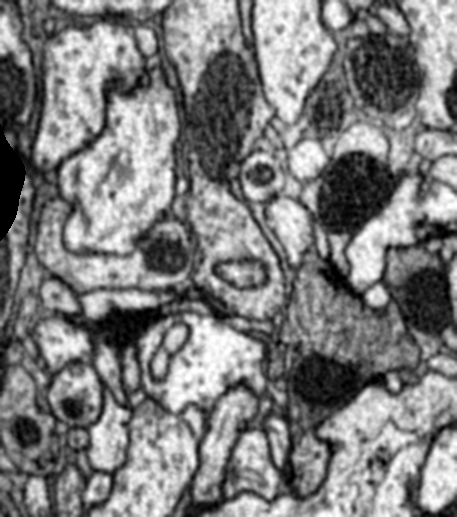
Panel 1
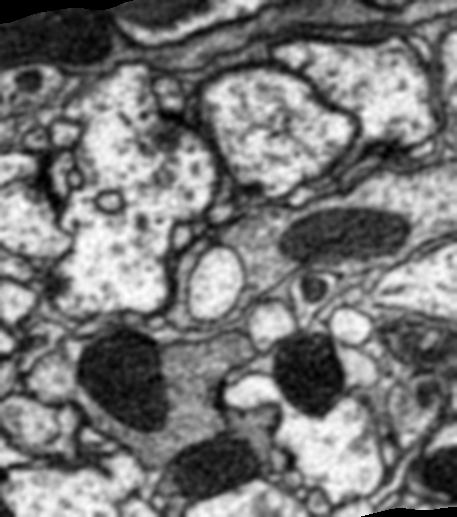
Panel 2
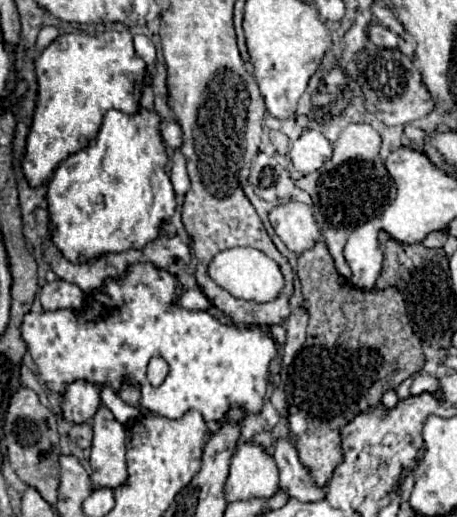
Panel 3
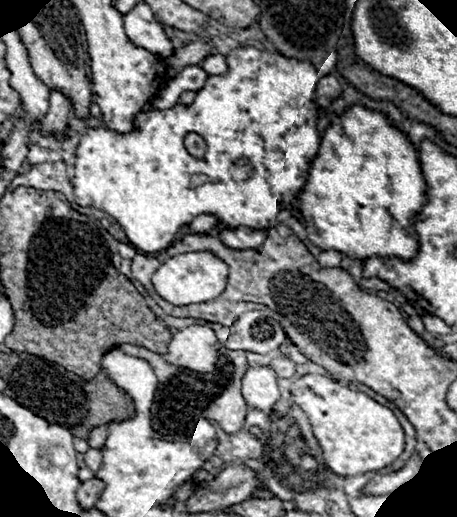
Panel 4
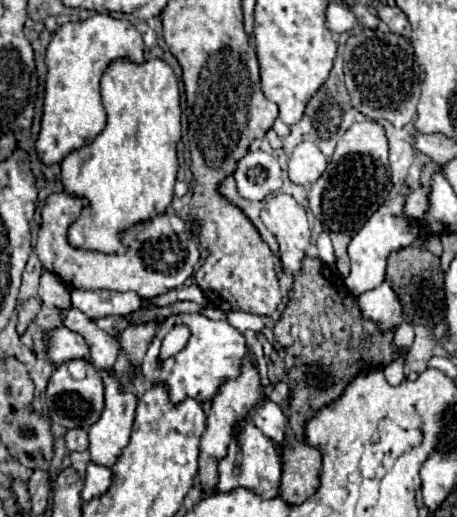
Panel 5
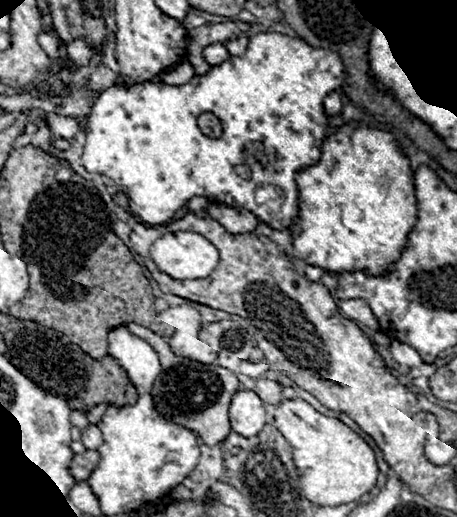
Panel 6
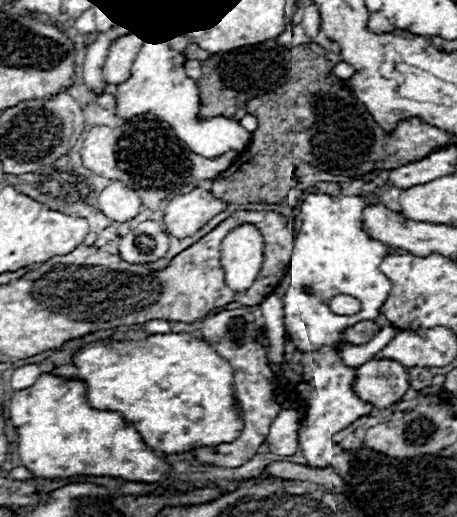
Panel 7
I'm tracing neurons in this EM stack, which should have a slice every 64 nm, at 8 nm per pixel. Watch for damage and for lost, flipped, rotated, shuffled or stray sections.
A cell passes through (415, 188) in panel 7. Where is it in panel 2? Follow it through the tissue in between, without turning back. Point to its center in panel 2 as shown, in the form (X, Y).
(15, 303)

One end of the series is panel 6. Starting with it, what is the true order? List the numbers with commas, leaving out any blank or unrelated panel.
6, 4, 2, 3, 7, 1, 5

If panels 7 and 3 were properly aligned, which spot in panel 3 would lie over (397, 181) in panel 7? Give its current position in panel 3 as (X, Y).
(276, 433)

